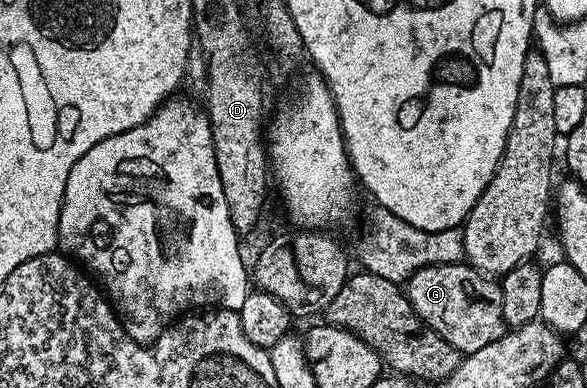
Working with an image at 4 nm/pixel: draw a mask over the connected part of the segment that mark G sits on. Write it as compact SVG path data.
M456 263L416 269L405 282L405 292L415 314L461 355L481 351L481 347L508 332L508 325L502 318L500 282L472 265Z

